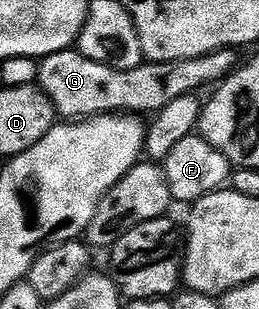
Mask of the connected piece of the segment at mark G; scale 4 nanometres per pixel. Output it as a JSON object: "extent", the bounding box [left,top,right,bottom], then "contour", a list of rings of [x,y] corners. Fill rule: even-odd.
{"extent":[37,47,239,119],"contour":[[[71,47],[41,58],[37,84],[54,104],[55,114],[62,119],[102,117],[106,113],[157,115],[172,99],[189,93],[197,94],[209,81],[221,83],[239,64],[234,49],[217,49],[196,59],[144,63],[135,69],[113,69],[96,63]]]}

